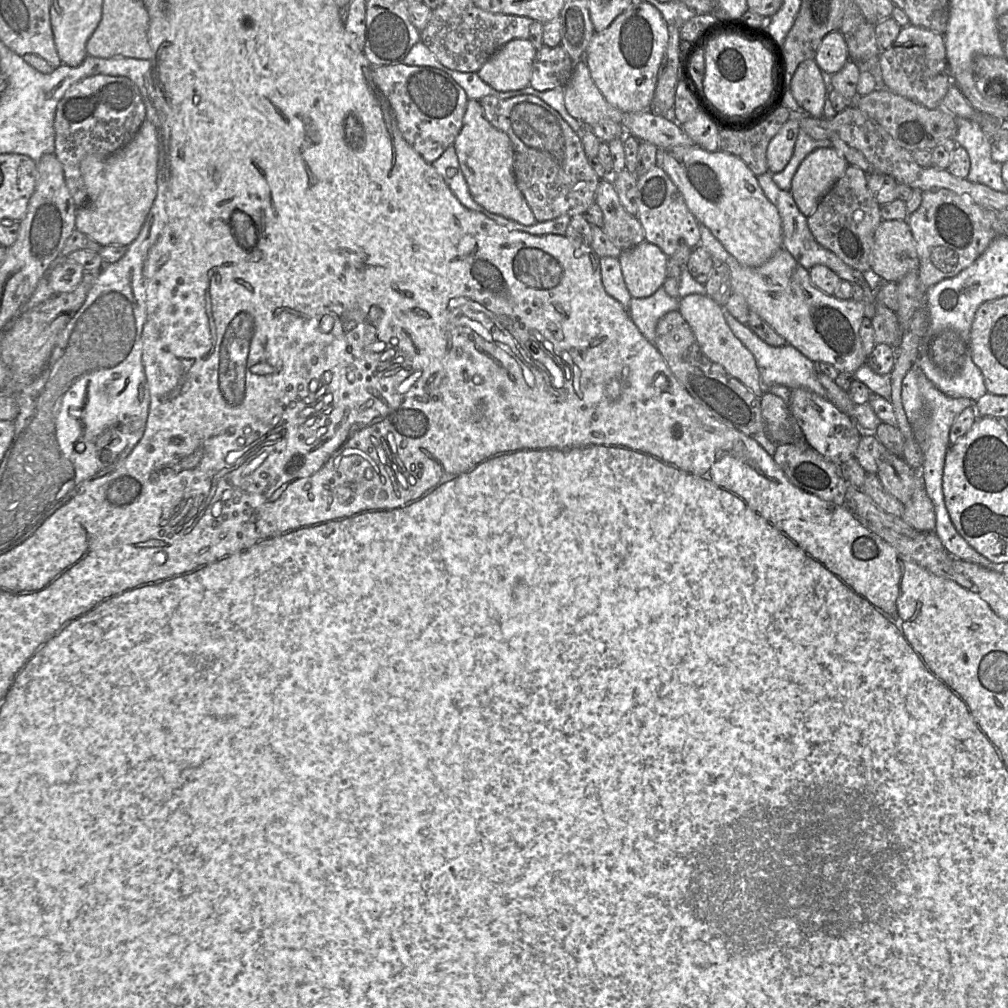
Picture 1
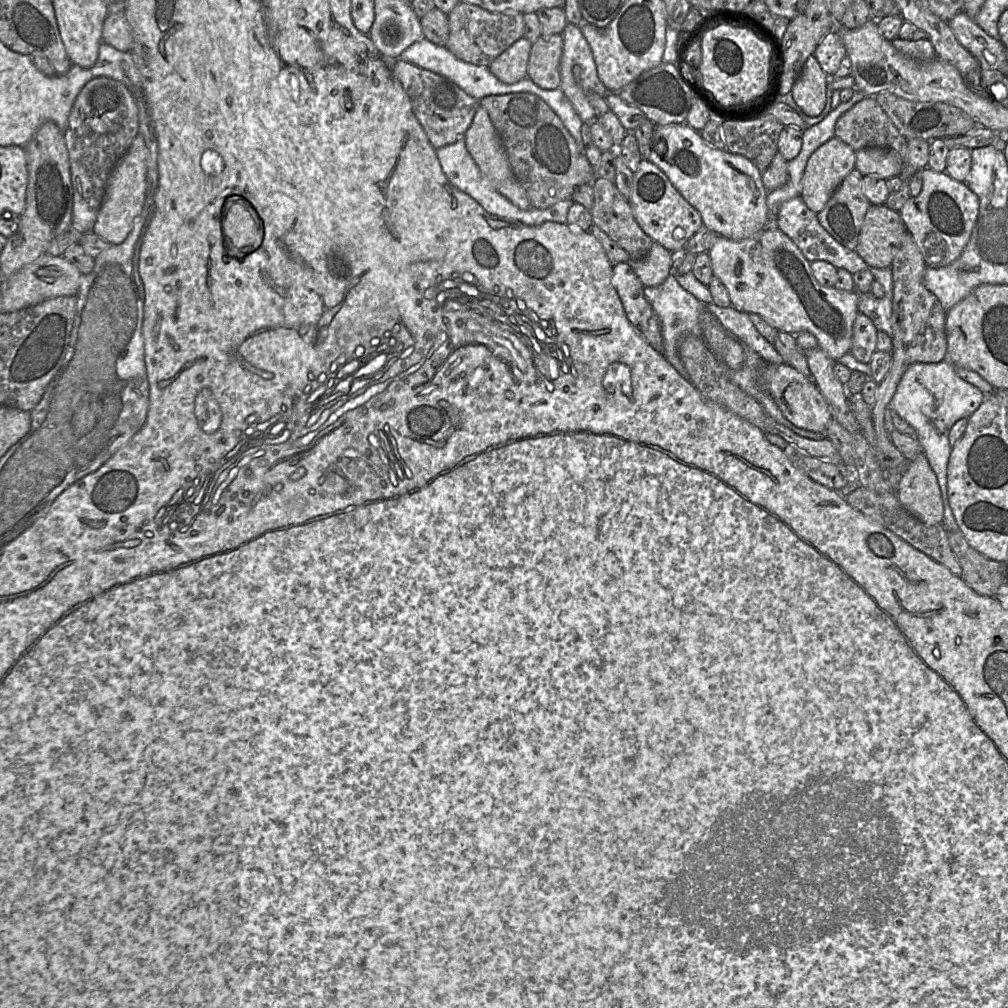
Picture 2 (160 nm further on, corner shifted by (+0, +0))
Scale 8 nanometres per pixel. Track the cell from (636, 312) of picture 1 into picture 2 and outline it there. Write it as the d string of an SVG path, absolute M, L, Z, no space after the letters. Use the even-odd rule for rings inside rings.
M672 273L661 285L644 287L643 294L660 321L663 338L663 356L681 376L687 378L686 370L678 353L678 347L681 339L687 335L702 337L699 318L706 306L691 293L683 289Z

